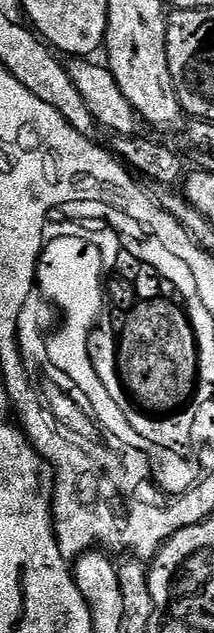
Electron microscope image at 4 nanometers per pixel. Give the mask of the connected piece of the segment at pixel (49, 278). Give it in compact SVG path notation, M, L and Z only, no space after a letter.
M65 240L56 241L54 247L48 247L43 265L40 267L40 277L44 282L44 288L48 290L48 295L56 298L56 301L59 301L64 309L68 309L71 318L64 333L60 333L60 336L52 341L51 356L48 361L60 365L60 369L68 369L68 373L72 373L71 384L74 386L75 392L90 395L90 407L94 411L95 421L120 433L120 437L124 437L124 441L133 441L132 445L141 445L143 449L150 449L148 441L144 441L140 437L136 439L136 433L132 434L131 429L128 429L128 421L124 421L124 417L120 417L120 409L116 409L116 405L112 405L112 397L108 397L109 382L104 382L100 378L100 373L96 370L95 363L92 362L93 351L84 349L84 331L86 323L89 321L89 313L93 313L98 307L104 309L106 305L105 286L96 279L97 272L101 267L101 260L92 251L86 251L82 247L70 251L70 246Z

